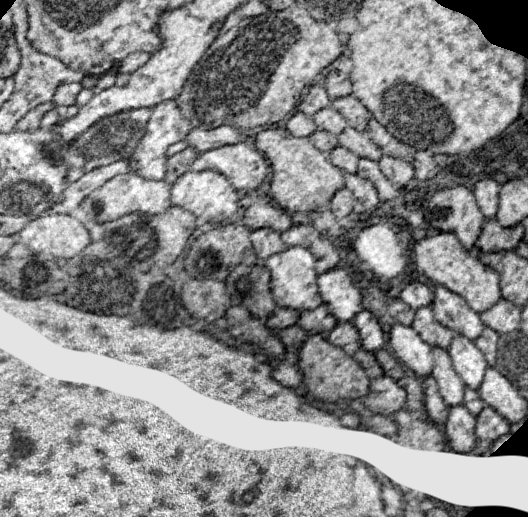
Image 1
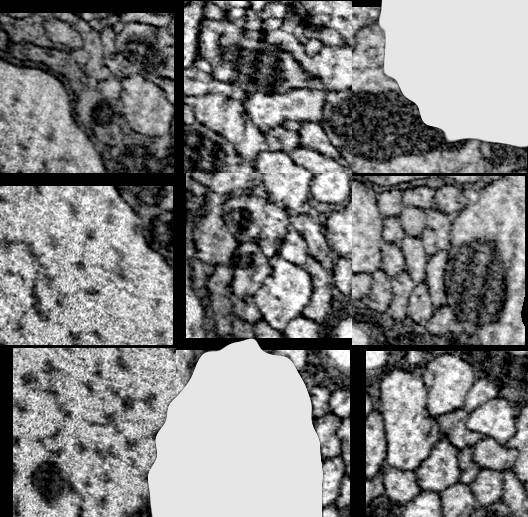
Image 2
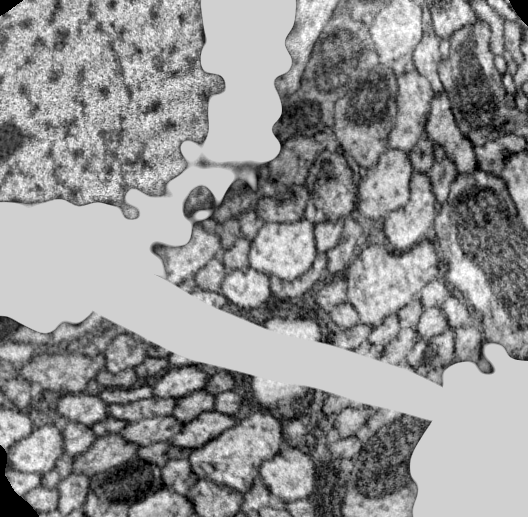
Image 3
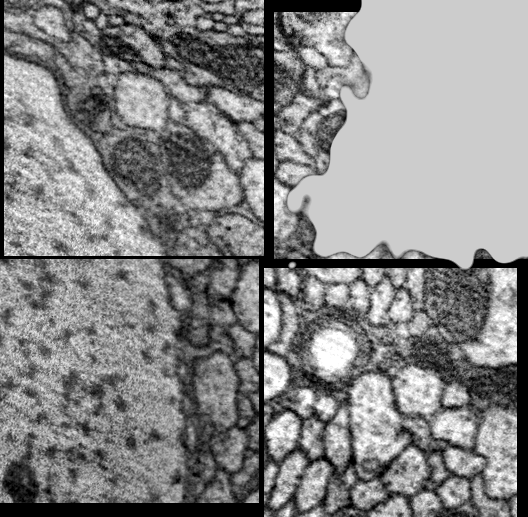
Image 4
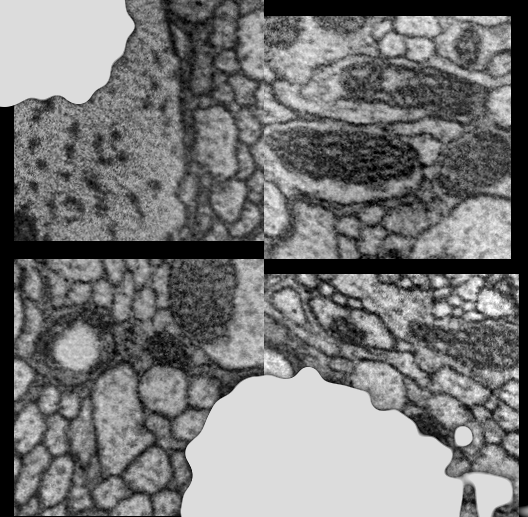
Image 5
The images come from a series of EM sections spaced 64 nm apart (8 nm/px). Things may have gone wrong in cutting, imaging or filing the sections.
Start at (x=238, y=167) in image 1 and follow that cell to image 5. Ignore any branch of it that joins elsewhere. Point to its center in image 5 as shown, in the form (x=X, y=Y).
(x=267, y=201)

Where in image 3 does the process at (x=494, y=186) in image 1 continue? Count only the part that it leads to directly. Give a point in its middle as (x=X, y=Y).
(x=302, y=512)

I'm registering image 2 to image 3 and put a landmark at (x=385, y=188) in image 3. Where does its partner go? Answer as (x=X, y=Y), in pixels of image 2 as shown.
(x=288, y=176)

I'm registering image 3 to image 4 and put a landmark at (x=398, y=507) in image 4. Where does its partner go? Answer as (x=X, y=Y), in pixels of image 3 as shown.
(x=188, y=510)

